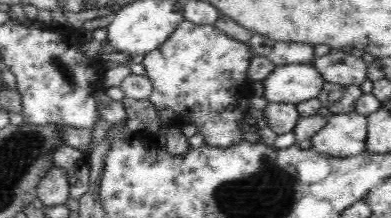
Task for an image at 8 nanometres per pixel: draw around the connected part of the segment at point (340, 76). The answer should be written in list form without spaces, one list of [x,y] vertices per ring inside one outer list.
[[[332,49],[328,55],[314,58],[312,65],[323,74],[327,83],[360,86],[367,79],[368,65],[362,57],[352,56],[349,49]]]

